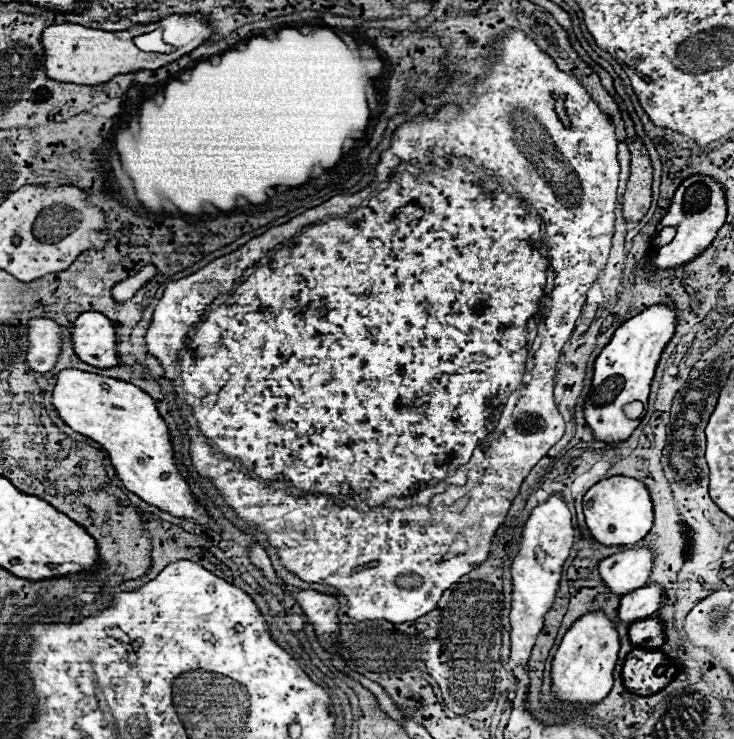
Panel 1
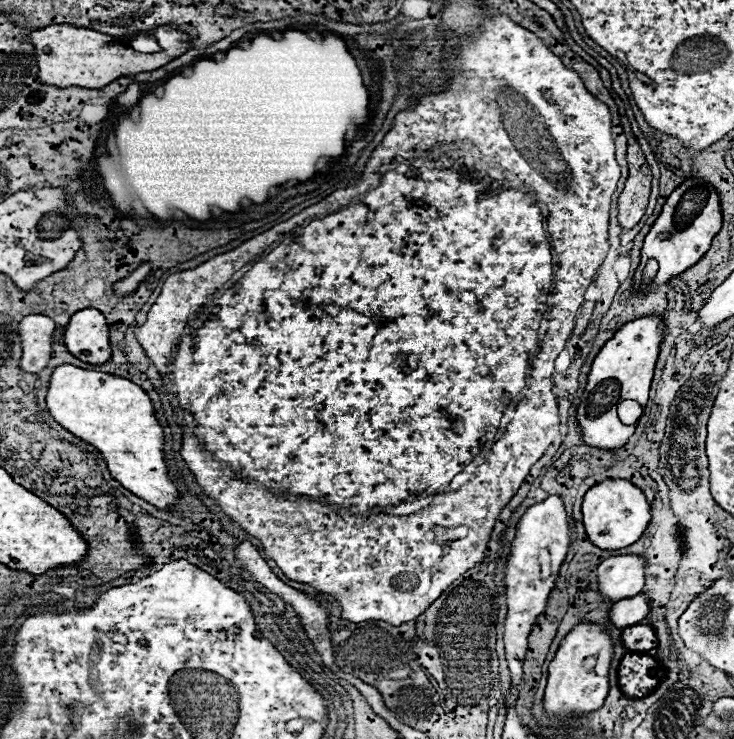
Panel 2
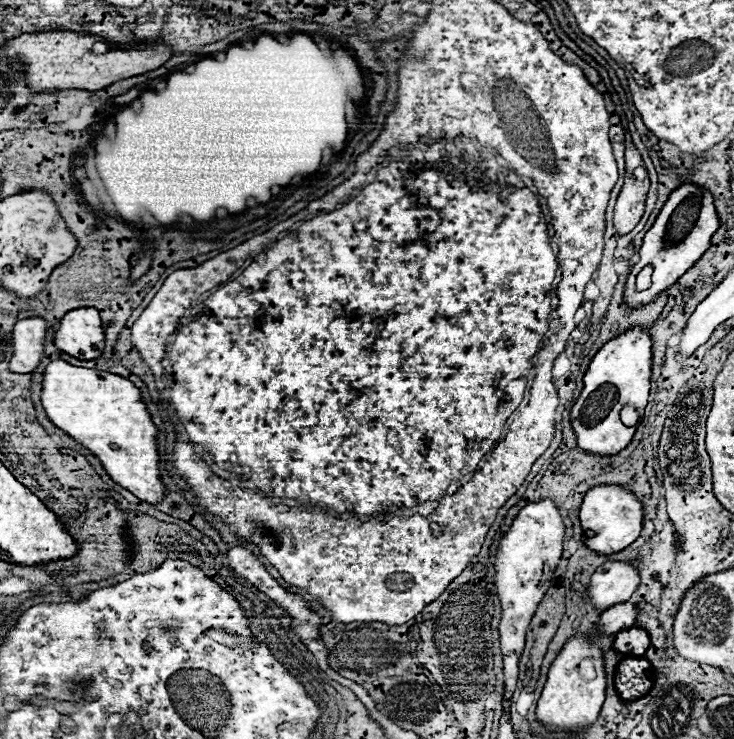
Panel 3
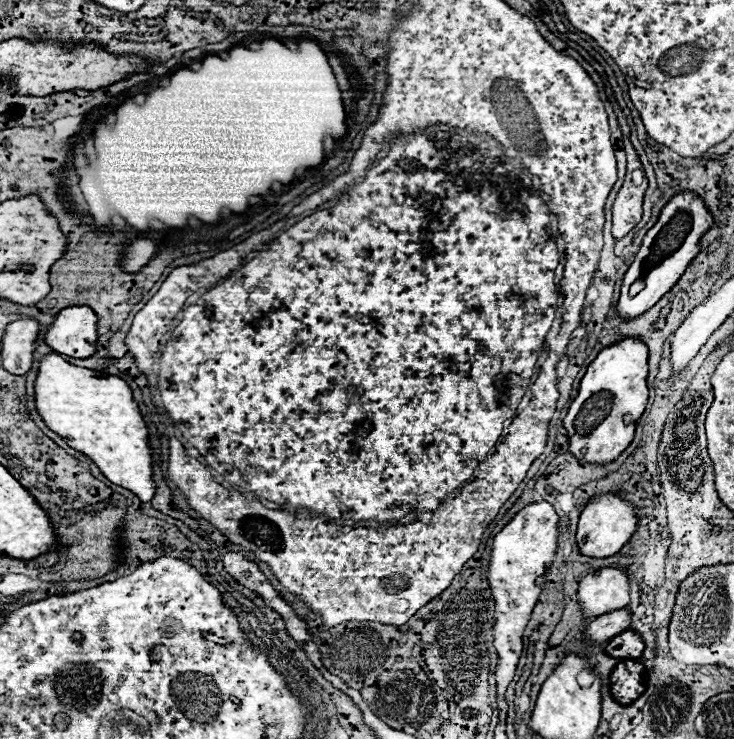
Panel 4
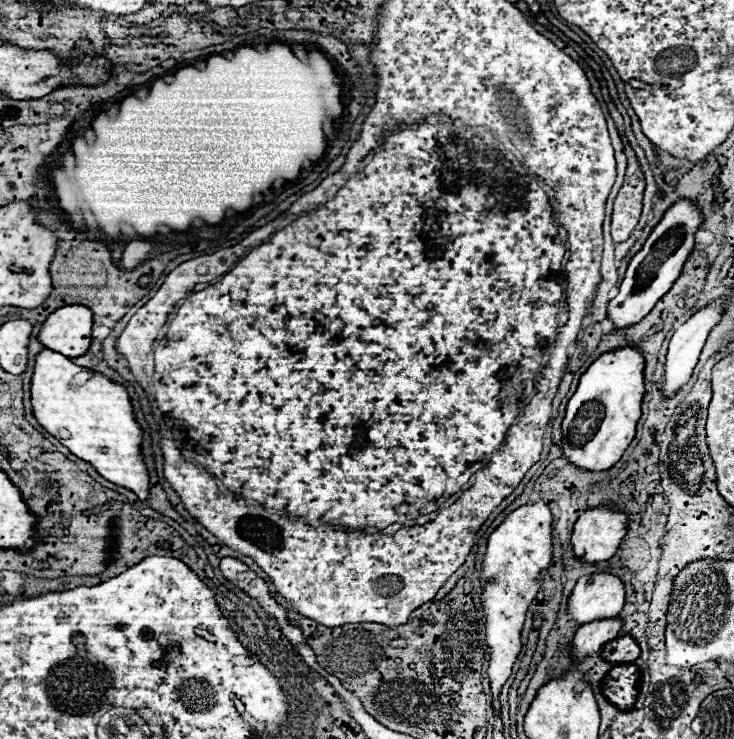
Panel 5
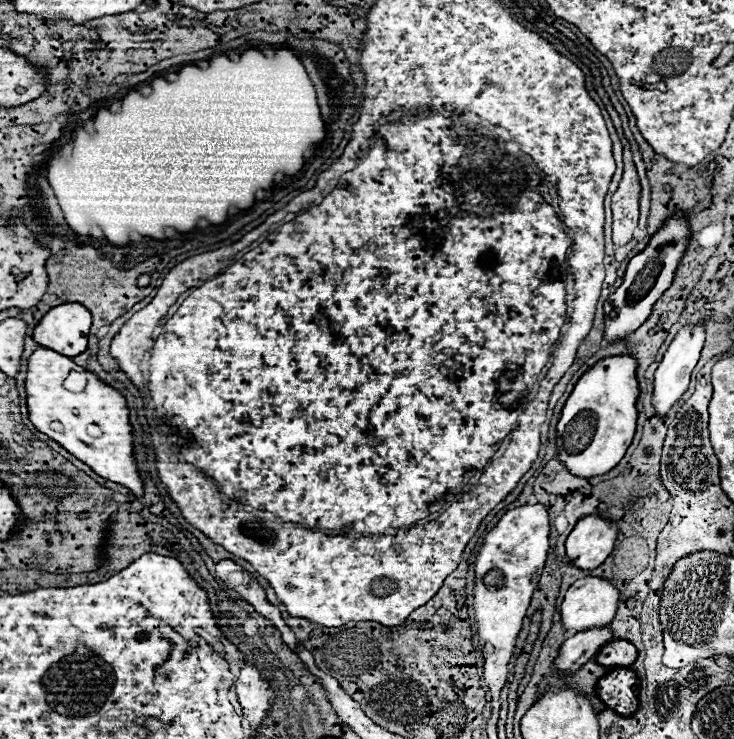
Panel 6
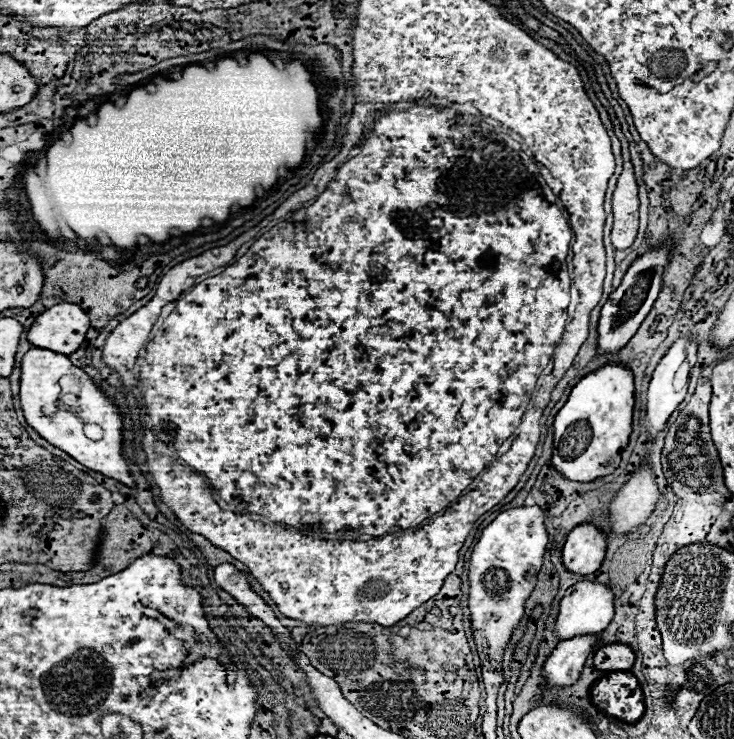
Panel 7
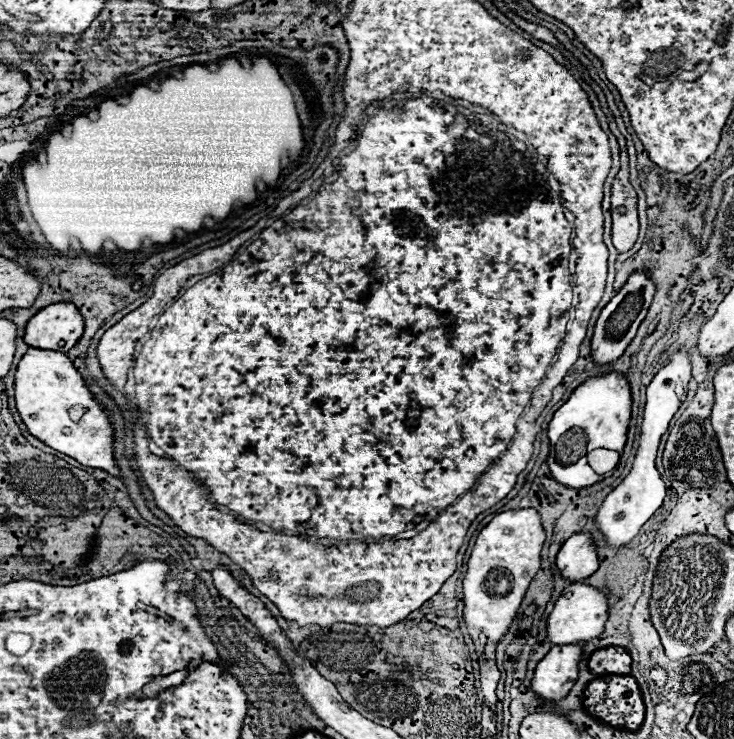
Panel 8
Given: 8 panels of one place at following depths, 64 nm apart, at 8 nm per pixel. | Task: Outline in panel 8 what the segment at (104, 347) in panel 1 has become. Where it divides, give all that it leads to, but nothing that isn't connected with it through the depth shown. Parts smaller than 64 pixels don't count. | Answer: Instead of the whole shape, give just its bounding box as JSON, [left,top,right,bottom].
[24,304,84,352]

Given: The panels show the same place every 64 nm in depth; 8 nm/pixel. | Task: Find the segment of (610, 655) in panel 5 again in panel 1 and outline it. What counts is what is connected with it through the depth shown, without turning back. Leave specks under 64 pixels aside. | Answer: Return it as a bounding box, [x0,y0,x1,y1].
[628,618,664,648]

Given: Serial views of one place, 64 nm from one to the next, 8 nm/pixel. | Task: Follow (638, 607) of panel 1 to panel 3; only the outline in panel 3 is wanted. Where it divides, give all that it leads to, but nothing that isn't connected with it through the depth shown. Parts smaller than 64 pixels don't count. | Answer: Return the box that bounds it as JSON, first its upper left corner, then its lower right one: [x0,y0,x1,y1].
[598,602,636,636]

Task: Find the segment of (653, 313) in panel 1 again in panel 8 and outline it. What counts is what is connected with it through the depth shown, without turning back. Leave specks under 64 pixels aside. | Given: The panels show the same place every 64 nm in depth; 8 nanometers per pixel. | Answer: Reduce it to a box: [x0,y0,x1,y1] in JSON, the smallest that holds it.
[546,374,632,490]

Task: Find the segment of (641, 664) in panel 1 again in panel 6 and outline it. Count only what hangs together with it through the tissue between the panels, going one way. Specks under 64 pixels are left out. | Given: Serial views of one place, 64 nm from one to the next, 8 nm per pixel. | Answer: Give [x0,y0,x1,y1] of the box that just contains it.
[596,668,640,716]

